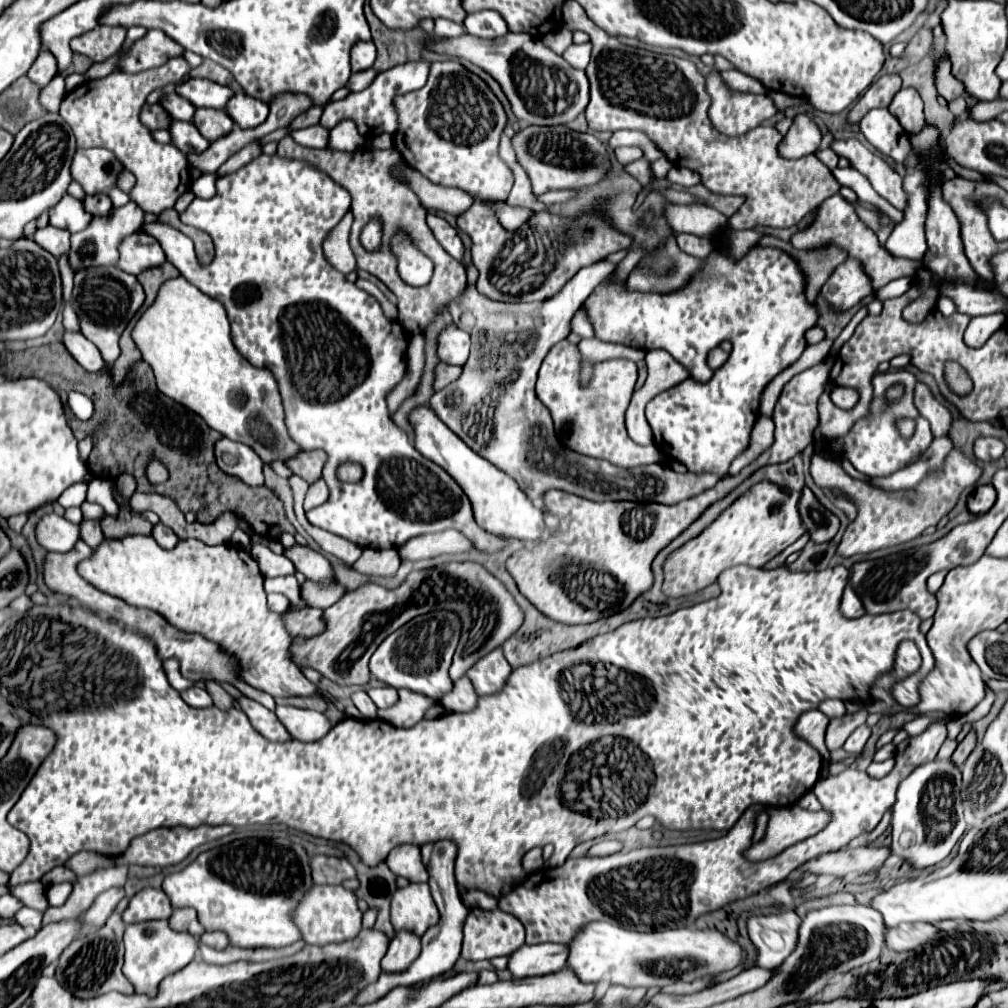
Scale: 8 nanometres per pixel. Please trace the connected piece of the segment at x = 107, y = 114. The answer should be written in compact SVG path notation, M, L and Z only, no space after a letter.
M174 57L170 63L164 63L154 71L142 71L142 75L126 75L122 71L114 71L104 79L84 81L66 95L60 107L60 115L72 127L76 145L80 149L104 147L112 151L120 163L136 175L132 199L146 213L160 215L162 211L174 207L176 199L188 191L188 165L186 157L174 145L162 145L150 137L150 129L140 123L138 113L154 89L176 83L182 79L182 75L188 73L190 65L182 57Z

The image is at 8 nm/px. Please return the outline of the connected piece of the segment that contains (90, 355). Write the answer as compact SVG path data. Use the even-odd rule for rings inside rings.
M64 331L62 337L64 347L70 351L70 355L90 373L100 371L106 363L102 359L102 355L98 355L98 349L94 347L94 343L90 343L80 331Z

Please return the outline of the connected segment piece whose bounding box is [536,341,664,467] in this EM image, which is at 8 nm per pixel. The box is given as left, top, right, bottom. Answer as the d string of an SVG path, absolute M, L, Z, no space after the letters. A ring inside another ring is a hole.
M560 341L550 349L546 355L536 383L536 395L538 399L550 409L556 435L562 439L562 443L582 455L608 459L610 463L618 467L636 467L636 465L648 465L661 462L664 458L662 451L656 445L642 447L634 443L624 427L624 413L628 409L634 383L638 377L638 371L632 371L632 361L620 359L622 365L630 365L630 371L620 371L612 365L606 365L608 361L594 363L594 377L588 381L588 385L580 383L580 367L582 367L582 355L576 345L568 341Z

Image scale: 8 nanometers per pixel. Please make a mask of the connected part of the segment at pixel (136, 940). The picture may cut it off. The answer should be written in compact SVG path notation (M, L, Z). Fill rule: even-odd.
M144 921L134 923L126 927L124 933L124 975L134 985L136 993L140 995L158 995L158 985L164 977L180 971L186 967L196 951L198 951L198 939L190 933L178 933L168 927L168 921Z

